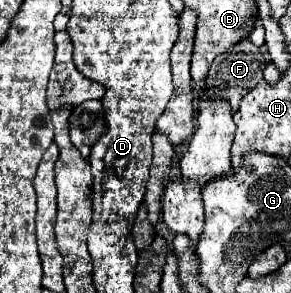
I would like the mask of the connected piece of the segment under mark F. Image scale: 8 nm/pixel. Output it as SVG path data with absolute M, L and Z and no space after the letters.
M245 38L225 54L217 56L209 68L205 90L211 92L213 98L225 98L231 108L237 110L245 92L263 80L263 68L265 58L261 50Z

